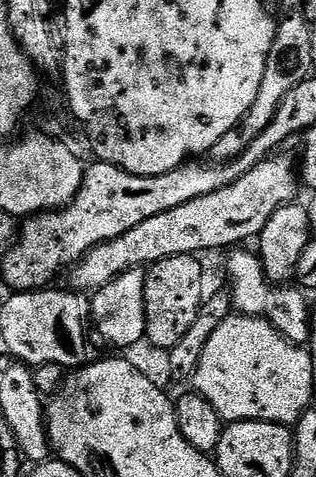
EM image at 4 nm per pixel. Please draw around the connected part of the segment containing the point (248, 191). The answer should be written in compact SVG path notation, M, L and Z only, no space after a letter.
M285 152L264 158L255 164L255 168L251 168L251 172L235 180L235 184L219 188L219 192L199 196L187 204L179 204L179 208L171 208L171 212L159 212L159 216L143 220L143 224L131 228L131 232L123 232L123 236L91 248L91 252L87 252L71 268L72 289L96 292L123 272L148 267L176 254L196 255L201 252L197 250L221 250L224 246L233 248L245 244L248 238L256 239L276 210L298 197L297 186L299 170L294 159L292 162Z

